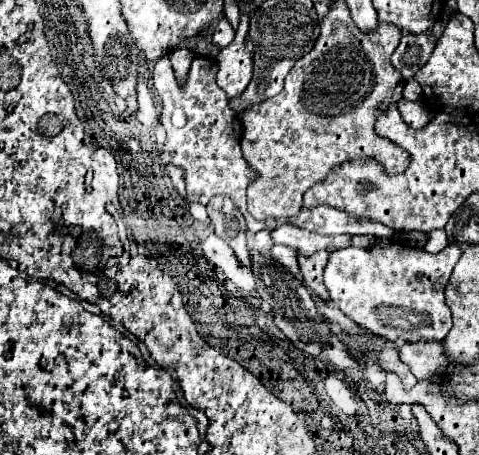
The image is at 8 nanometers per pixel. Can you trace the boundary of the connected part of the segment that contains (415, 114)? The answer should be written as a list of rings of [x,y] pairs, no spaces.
[[[398,101],[398,111],[402,119],[414,129],[424,127],[435,115],[433,110],[425,107],[425,103],[420,101]]]

